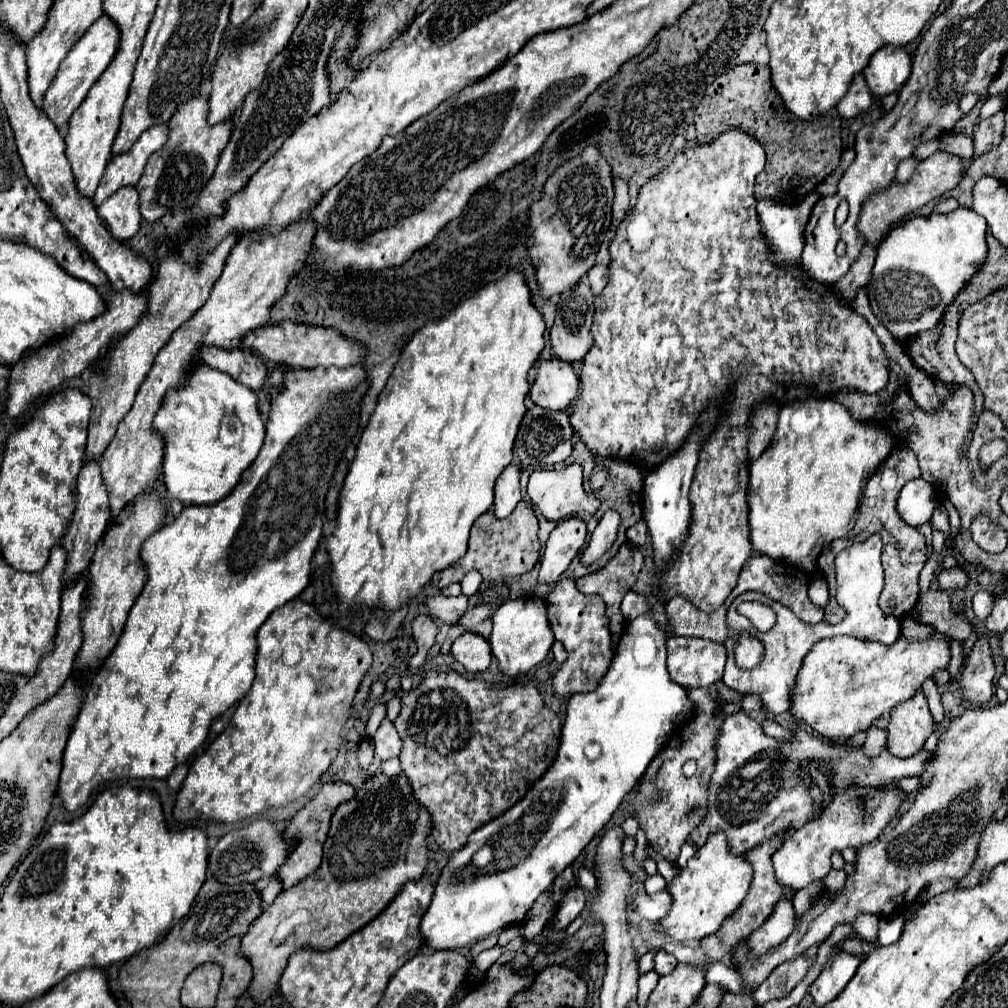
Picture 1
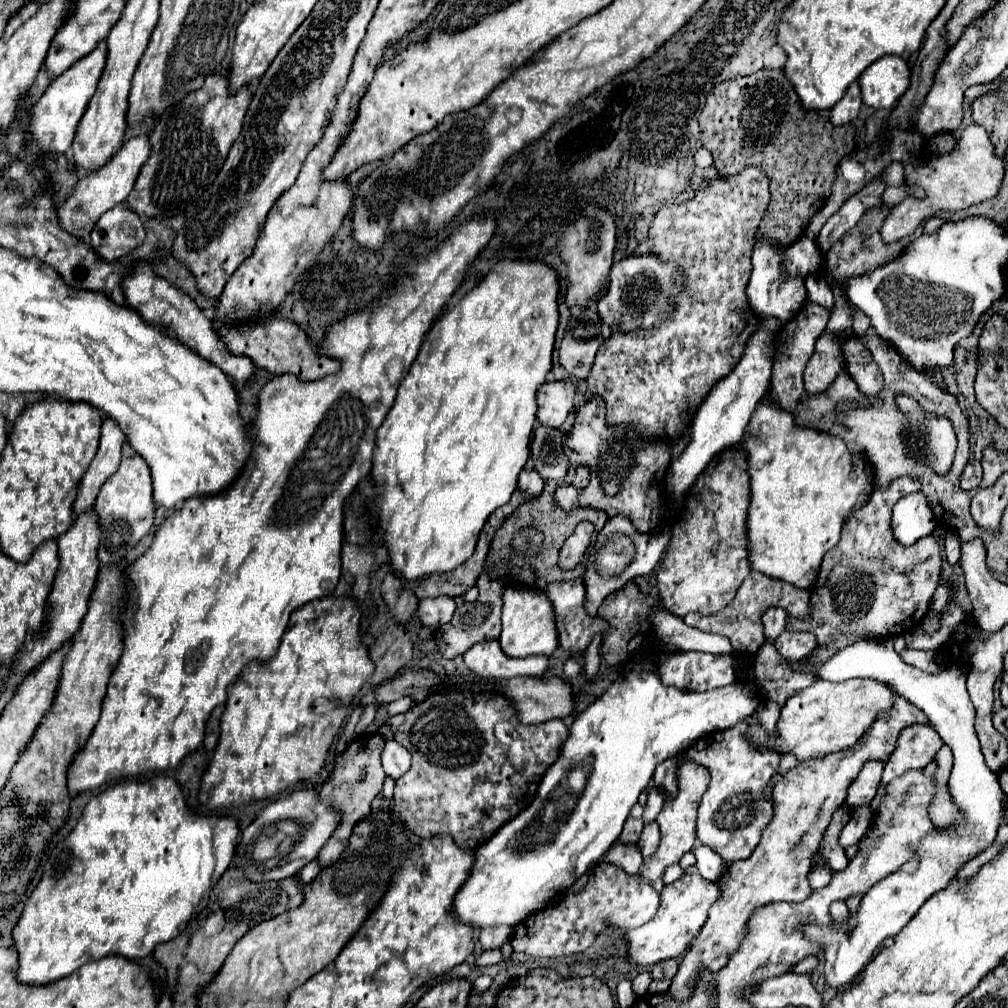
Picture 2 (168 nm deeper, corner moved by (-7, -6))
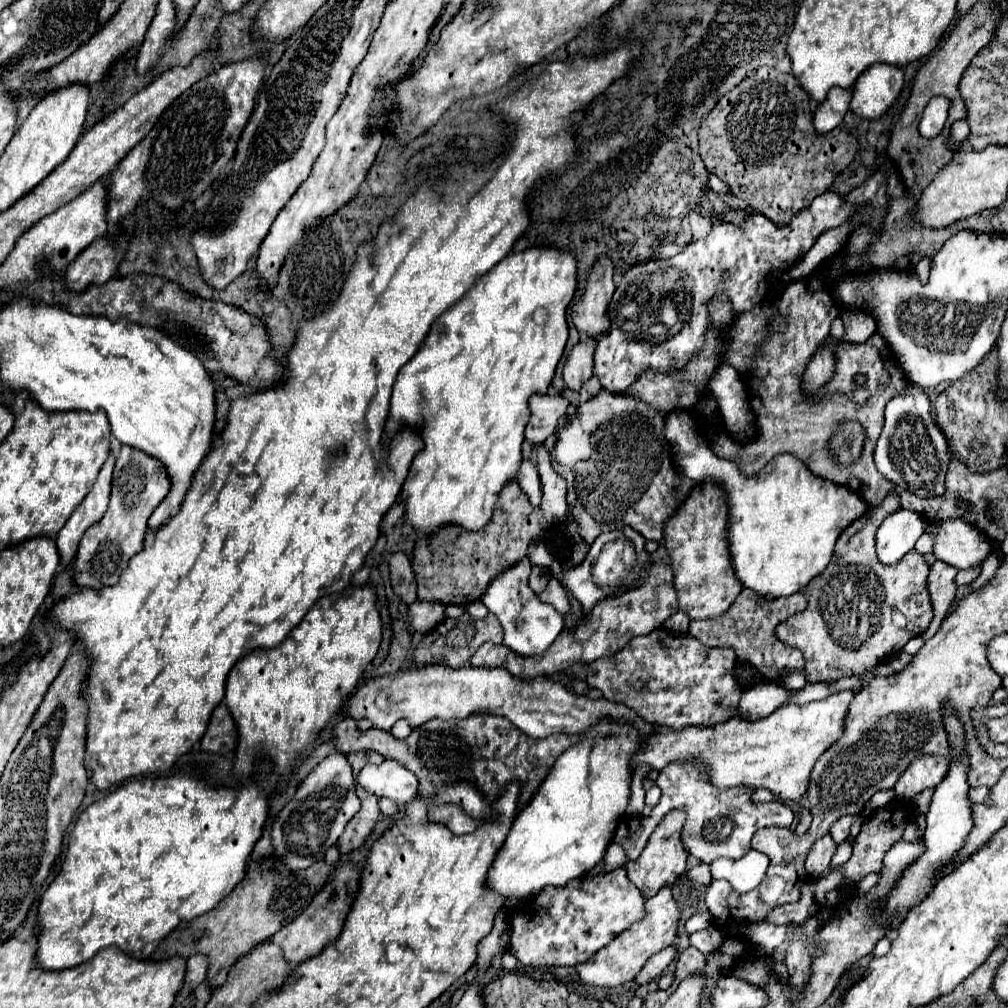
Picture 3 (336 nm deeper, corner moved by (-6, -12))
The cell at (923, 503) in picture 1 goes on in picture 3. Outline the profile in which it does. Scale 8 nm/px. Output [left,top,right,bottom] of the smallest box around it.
[875,510,923,564]

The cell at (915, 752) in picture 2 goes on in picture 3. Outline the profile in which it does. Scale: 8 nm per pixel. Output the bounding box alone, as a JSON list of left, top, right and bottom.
[895,756,949,802]

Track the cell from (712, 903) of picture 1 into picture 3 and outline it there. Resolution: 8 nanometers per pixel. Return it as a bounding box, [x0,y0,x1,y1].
[575,888,681,988]

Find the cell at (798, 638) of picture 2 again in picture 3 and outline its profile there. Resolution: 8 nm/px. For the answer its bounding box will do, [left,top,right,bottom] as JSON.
[689,588,807,682]

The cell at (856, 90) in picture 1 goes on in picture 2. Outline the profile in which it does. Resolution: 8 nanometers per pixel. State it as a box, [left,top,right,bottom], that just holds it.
[830,82,862,126]

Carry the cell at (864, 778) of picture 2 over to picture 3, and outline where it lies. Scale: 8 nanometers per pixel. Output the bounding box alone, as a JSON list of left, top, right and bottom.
[867,790,895,810]

